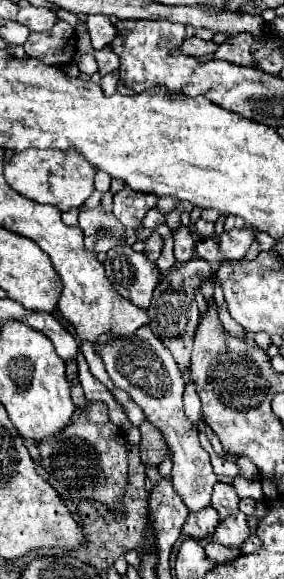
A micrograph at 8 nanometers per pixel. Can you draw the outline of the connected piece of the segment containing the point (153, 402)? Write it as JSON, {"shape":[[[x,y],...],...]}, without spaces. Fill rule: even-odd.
{"shape":[[[141,326],[135,334],[125,338],[101,334],[97,342],[93,342],[93,348],[103,360],[113,384],[125,390],[139,404],[145,416],[163,432],[165,442],[173,452],[173,488],[183,498],[185,506],[189,510],[201,510],[203,506],[207,506],[211,502],[211,490],[217,482],[217,476],[213,472],[209,452],[201,448],[191,422],[183,414],[183,380],[171,352],[151,332],[149,326]]]}

